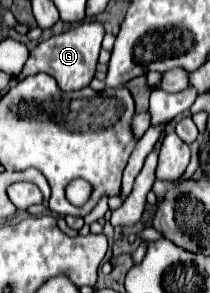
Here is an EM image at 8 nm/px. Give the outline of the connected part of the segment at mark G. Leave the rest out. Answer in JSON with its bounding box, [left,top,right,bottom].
[16,22,104,92]

